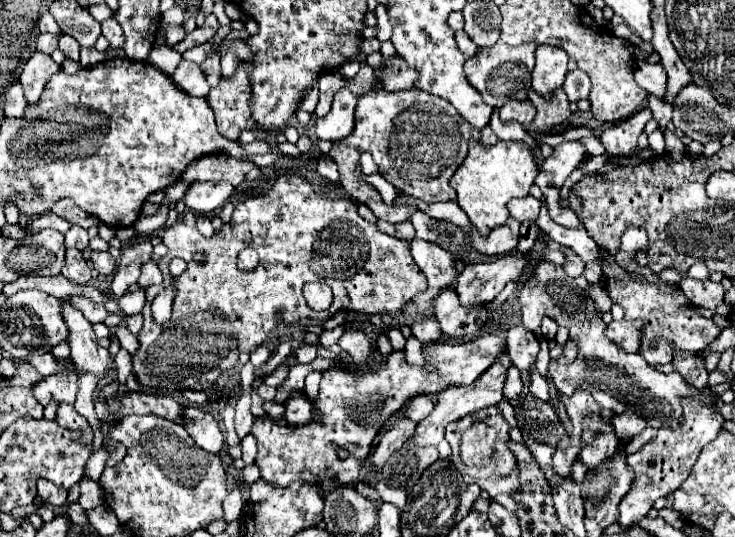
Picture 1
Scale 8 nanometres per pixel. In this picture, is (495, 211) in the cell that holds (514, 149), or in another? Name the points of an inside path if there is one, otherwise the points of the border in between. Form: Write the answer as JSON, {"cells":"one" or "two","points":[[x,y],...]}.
{"cells":"one","points":[[503,181]]}

